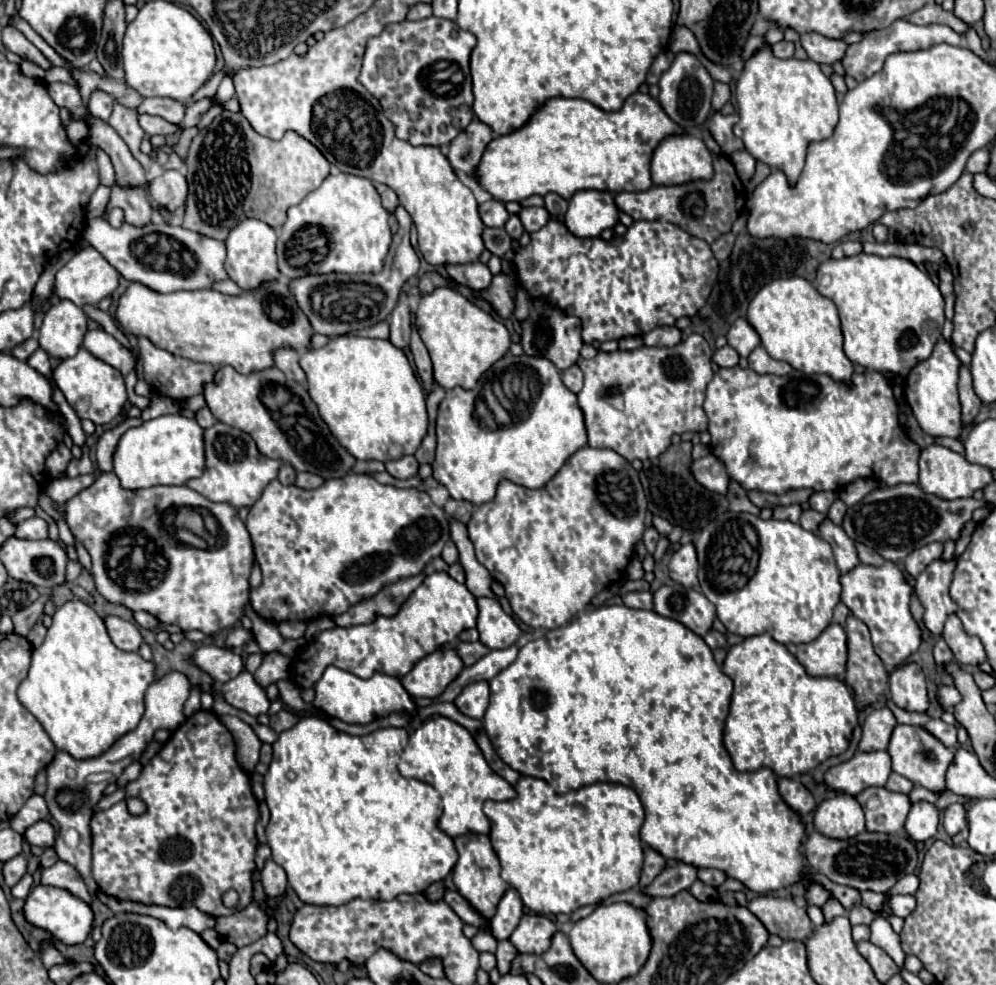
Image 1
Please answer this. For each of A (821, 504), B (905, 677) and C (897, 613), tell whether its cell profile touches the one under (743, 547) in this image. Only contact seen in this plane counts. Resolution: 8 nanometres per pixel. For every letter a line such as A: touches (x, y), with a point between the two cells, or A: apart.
A: apart
B: apart
C: touches (841, 586)

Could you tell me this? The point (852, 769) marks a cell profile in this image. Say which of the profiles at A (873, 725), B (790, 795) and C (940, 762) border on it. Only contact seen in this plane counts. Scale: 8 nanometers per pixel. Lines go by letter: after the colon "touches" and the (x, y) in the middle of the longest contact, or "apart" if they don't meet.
A: touches (871, 751)
B: apart
C: touches (889, 759)

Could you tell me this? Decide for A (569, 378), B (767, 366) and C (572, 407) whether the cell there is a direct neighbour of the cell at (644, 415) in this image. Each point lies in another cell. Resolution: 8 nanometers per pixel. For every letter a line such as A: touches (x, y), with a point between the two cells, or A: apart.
A: touches (583, 378)
B: apart
C: touches (583, 419)

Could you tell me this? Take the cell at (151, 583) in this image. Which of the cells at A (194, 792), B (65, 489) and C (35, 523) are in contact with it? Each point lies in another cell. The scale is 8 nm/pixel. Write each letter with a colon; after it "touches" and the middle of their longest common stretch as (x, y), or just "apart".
A: apart
B: touches (82, 490)
C: apart

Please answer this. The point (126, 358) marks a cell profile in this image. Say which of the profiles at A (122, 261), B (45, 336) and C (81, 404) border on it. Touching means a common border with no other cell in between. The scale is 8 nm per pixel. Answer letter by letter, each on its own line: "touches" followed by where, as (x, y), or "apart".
A: apart
B: touches (84, 336)
C: touches (103, 361)

